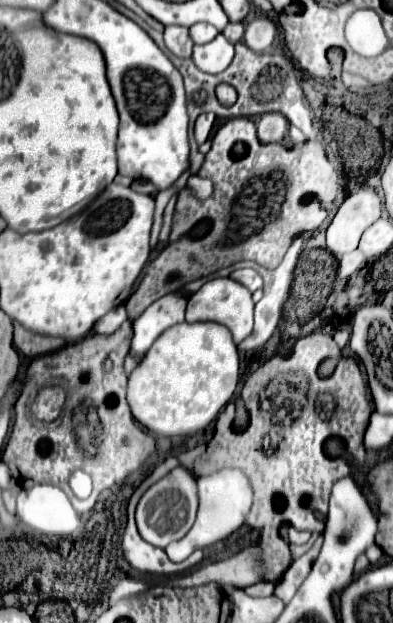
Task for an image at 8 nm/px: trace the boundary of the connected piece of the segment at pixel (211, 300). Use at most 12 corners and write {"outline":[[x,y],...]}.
{"outline":[[231,278],[189,296],[187,322],[221,322],[235,344],[253,332],[253,300]]}

